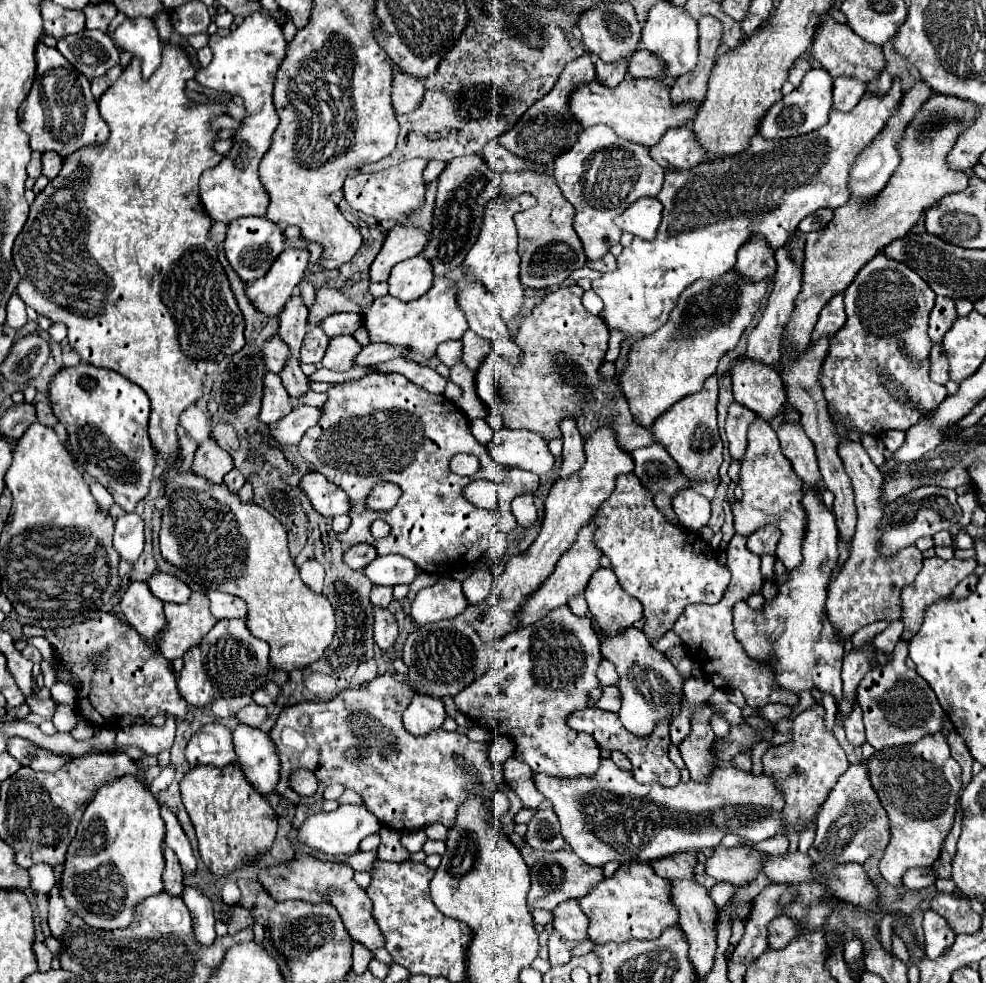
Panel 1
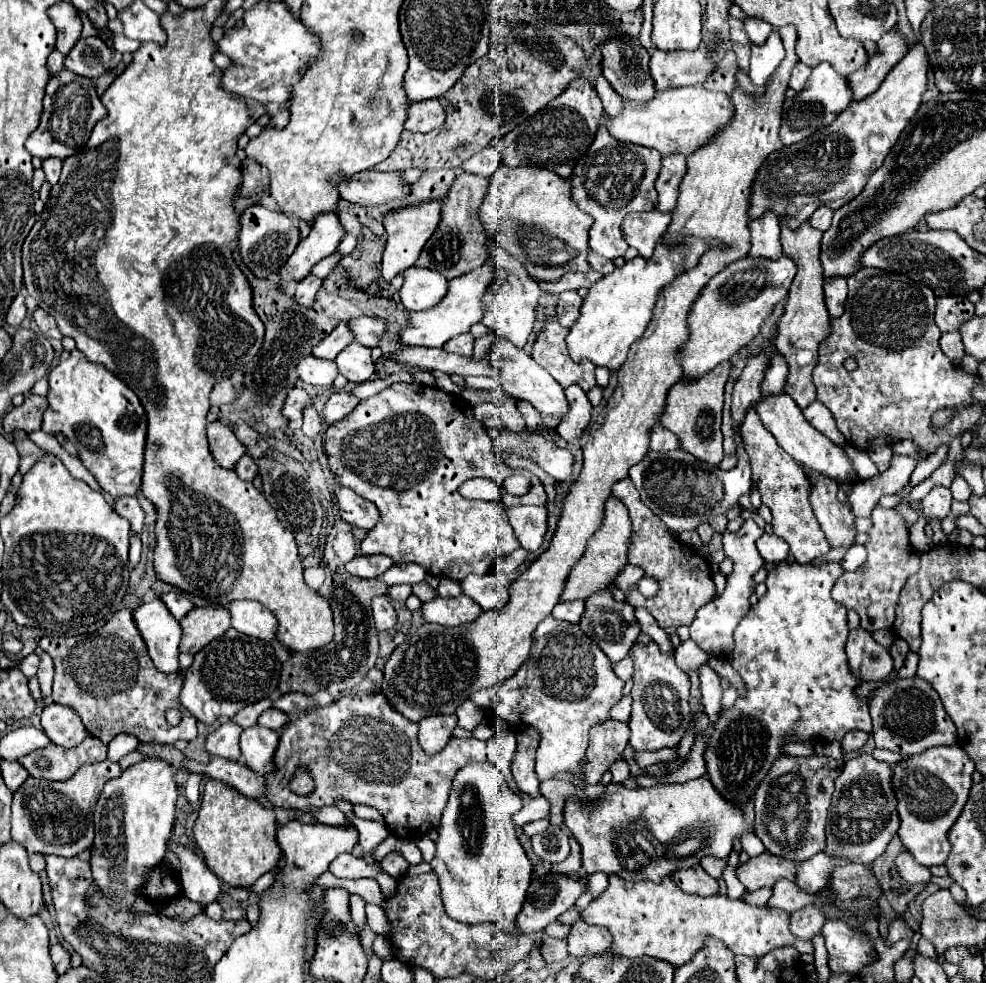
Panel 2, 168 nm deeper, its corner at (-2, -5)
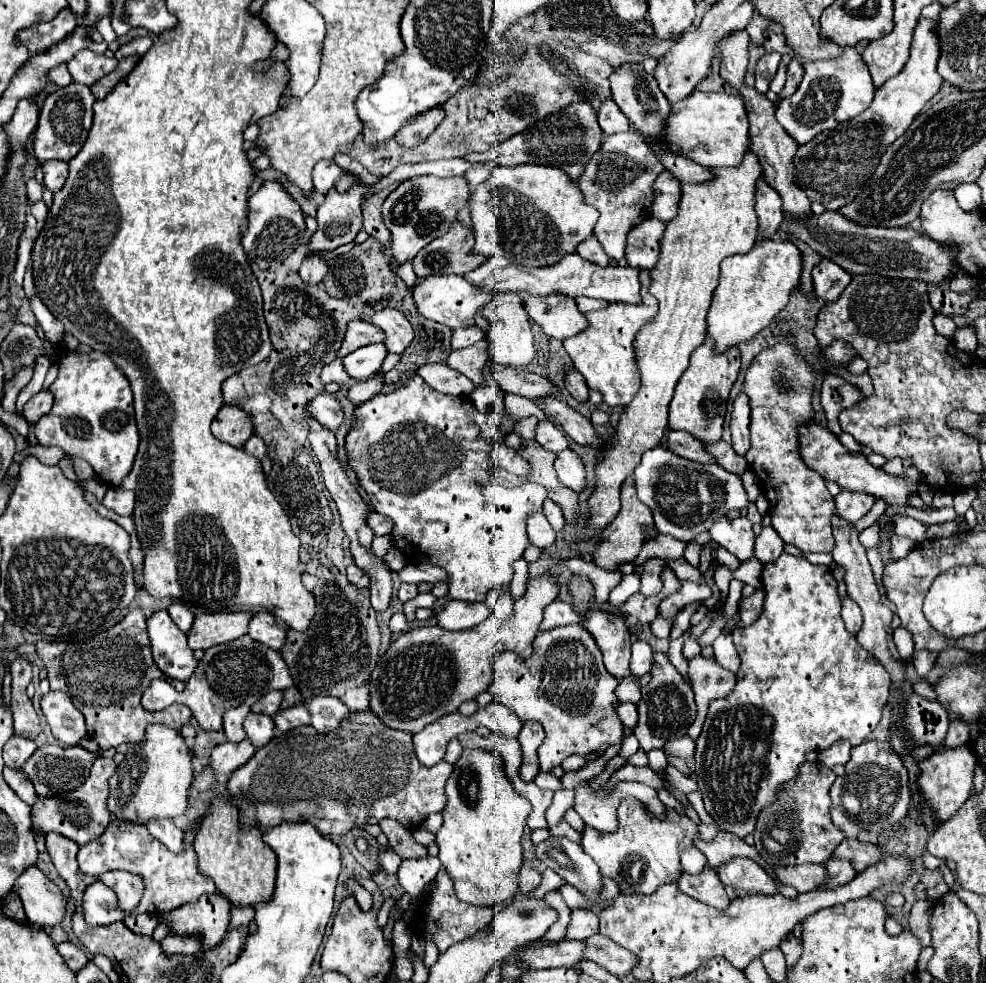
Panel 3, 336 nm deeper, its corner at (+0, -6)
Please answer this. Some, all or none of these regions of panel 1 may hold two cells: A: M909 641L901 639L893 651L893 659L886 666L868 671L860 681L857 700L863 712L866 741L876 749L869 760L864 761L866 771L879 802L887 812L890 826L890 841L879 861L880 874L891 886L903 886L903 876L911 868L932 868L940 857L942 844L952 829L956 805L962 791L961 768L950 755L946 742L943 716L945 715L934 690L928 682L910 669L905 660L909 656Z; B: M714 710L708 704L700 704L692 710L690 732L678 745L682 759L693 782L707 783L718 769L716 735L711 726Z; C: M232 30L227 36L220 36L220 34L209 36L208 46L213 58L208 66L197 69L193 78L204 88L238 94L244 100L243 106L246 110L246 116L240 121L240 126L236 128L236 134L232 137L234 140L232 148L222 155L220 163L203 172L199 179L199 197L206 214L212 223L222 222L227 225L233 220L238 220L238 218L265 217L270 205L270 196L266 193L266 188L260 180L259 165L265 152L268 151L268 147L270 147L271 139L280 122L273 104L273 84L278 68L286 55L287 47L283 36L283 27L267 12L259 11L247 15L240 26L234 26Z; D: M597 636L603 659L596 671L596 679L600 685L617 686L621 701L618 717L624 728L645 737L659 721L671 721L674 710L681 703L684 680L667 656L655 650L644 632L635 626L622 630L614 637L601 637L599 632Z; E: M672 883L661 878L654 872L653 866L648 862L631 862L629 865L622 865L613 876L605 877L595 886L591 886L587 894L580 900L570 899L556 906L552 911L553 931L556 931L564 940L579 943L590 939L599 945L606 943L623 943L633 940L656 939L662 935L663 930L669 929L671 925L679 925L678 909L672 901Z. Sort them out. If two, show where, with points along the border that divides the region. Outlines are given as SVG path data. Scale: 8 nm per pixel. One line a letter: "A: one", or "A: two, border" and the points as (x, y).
A: two, border (943, 732), (939, 730), (920, 737), (911, 743), (882, 747), (876, 751)
B: one
C: one
D: two, border (603, 659), (608, 660), (614, 666), (617, 674), (615, 685)
E: two, border (579, 900), (582, 912), (588, 918), (586, 929), (588, 938)

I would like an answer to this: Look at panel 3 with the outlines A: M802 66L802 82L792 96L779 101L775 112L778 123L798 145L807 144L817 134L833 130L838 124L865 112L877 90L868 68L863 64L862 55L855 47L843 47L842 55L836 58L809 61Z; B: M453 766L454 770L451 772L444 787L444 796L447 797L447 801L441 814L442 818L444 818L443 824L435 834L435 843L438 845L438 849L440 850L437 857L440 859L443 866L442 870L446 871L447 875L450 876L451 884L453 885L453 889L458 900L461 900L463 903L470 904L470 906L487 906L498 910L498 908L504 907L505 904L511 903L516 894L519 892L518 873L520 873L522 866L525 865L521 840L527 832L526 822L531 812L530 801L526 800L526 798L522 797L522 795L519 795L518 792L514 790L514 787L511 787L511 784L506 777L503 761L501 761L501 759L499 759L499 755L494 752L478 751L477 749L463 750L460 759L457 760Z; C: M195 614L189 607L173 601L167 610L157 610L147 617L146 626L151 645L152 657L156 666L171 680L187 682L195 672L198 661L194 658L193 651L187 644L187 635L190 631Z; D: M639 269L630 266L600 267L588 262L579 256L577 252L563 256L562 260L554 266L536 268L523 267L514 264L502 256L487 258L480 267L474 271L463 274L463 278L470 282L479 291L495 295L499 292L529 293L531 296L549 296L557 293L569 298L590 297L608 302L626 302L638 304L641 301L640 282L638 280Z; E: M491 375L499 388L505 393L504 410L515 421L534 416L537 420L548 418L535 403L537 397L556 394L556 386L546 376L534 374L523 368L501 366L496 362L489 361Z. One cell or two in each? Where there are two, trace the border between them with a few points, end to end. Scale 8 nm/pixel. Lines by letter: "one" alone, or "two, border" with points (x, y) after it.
A: one
B: one
C: two, border (167, 610), (169, 617), (187, 634)
D: one
E: two, border (505, 393), (517, 393), (533, 400)

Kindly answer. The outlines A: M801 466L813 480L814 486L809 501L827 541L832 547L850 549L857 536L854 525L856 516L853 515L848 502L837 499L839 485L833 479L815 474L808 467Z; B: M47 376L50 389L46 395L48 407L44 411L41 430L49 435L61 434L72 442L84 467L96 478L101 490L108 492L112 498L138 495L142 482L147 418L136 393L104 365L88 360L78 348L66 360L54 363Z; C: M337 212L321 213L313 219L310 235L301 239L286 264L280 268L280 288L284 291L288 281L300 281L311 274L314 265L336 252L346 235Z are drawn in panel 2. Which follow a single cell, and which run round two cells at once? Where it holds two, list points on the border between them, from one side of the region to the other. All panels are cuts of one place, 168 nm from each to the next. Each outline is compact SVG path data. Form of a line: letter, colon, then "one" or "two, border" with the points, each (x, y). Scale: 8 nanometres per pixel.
A: one
B: one
C: one

